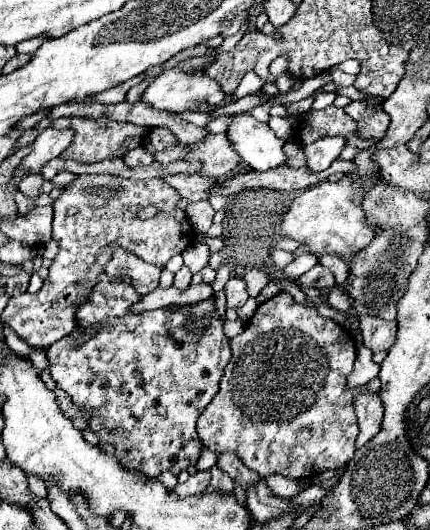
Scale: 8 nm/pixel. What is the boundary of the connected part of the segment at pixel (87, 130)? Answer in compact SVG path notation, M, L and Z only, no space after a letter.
M67 117L67 119L53 119L51 123L53 129L71 129L75 131L75 137L73 141L69 143L69 147L59 155L61 159L73 159L73 161L79 161L79 163L97 163L97 161L103 161L103 159L121 159L127 151L123 149L123 143L129 139L129 137L143 137L149 129L145 127L139 127L139 125L133 125L133 123L119 123L119 121L107 121L107 123L101 123L101 121L95 121L95 119L83 119L83 117Z

